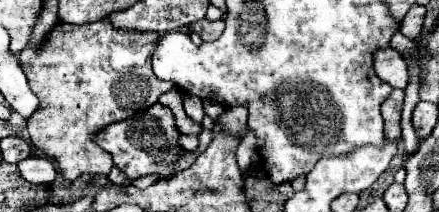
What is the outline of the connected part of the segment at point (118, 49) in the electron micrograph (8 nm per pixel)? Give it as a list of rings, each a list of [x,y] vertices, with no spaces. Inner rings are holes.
[[[104,19],[88,25],[58,23],[48,33],[42,49],[24,47],[18,55],[30,89],[40,99],[36,115],[28,119],[30,141],[48,159],[58,163],[66,181],[74,181],[84,173],[108,175],[114,165],[112,155],[100,149],[92,137],[106,125],[152,107],[162,93],[174,89],[172,83],[160,81],[152,73],[150,57],[154,45],[154,31],[128,33],[112,29]]]

